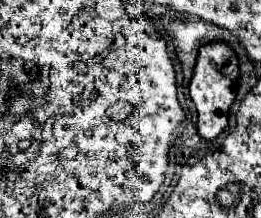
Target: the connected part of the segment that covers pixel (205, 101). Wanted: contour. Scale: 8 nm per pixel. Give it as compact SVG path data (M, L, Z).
M213 42L207 46L201 46L197 64L193 70L193 78L189 84L189 96L195 102L197 108L197 134L203 140L217 138L229 124L229 108L235 100L235 86L239 80L239 66L233 50L227 44Z

